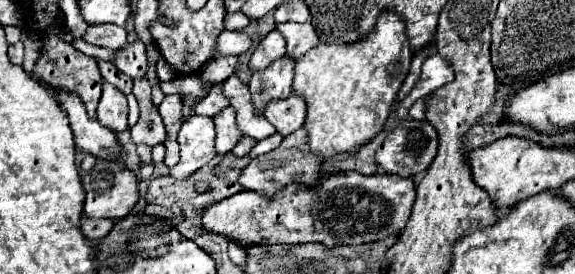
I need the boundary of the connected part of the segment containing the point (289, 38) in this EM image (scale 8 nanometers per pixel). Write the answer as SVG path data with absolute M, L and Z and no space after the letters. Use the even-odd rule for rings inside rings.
M286 22L284 26L276 26L286 42L288 42L288 52L286 56L290 56L292 60L298 60L300 56L304 56L308 50L312 50L318 44L318 32L314 30L314 26L310 22L306 24L290 24Z

